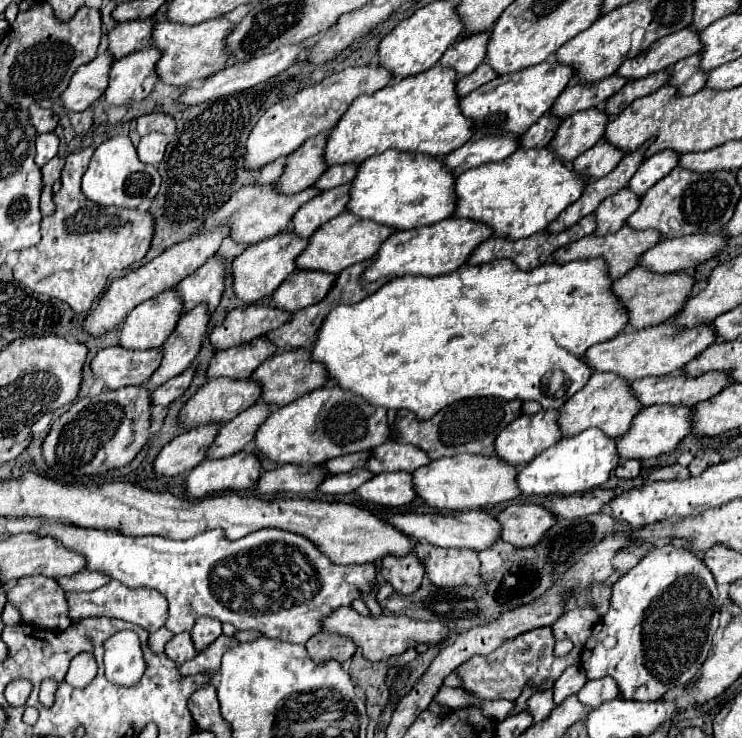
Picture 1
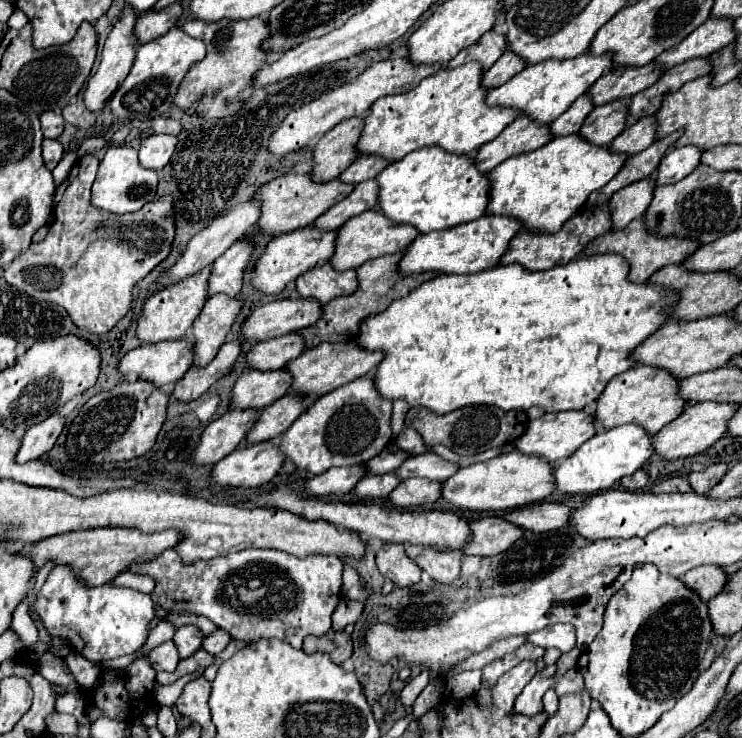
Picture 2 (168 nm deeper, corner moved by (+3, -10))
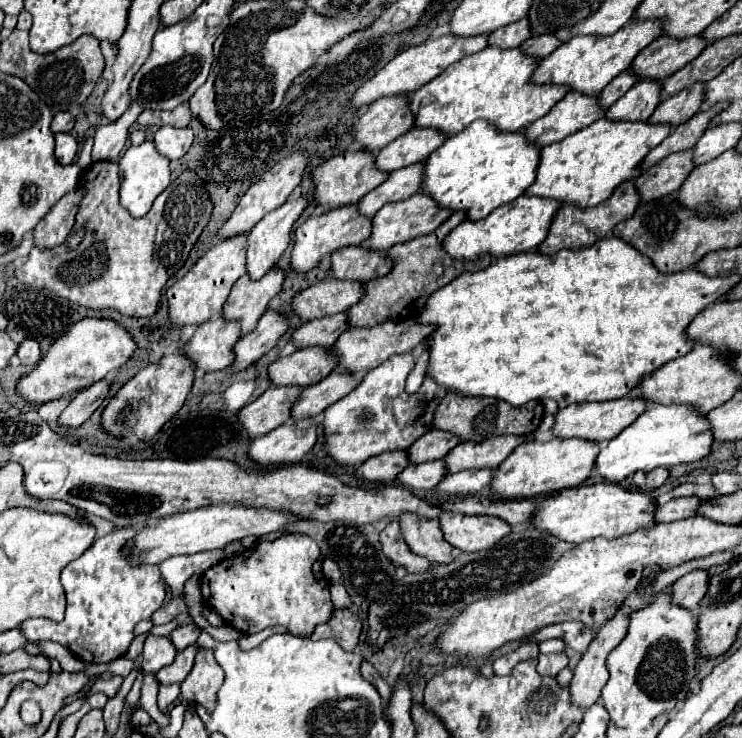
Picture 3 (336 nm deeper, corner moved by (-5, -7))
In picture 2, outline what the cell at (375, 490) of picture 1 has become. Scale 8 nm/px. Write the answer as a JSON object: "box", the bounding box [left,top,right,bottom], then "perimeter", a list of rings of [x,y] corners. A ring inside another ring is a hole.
{"box":[388,478,444,508],"perimeter":[[[408,478],[404,480],[388,498],[390,506],[394,508],[414,508],[422,504],[436,502],[442,494],[444,482],[428,480],[428,478]]]}

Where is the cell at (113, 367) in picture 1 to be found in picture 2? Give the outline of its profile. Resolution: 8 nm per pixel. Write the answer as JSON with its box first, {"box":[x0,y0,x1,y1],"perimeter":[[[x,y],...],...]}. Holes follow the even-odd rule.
{"box":[118,338,192,390],"perimeter":[[[180,338],[176,342],[156,342],[130,350],[120,360],[118,370],[126,378],[138,376],[154,382],[162,390],[170,390],[172,384],[184,378],[184,374],[192,368],[192,362],[192,342],[188,338]]]}

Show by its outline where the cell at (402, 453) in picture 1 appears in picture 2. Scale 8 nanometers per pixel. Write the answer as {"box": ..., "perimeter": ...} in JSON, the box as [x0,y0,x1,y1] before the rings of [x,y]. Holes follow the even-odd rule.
{"box":[396,452,460,480],"perimeter":[[[426,452],[426,454],[418,454],[412,456],[404,462],[404,466],[396,472],[400,478],[412,478],[412,476],[420,476],[420,478],[430,478],[430,480],[448,480],[452,474],[456,474],[460,470],[458,464],[448,462],[444,458],[440,458],[434,452]]]}

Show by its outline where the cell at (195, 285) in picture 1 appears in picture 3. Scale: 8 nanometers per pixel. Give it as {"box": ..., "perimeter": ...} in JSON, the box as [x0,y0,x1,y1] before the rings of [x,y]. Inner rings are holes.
{"box":[246,197,308,281],"perimeter":[[[302,197],[296,201],[286,201],[282,207],[268,213],[254,225],[254,229],[248,233],[246,247],[246,275],[250,279],[256,281],[266,275],[268,269],[272,269],[278,257],[286,251],[292,225],[306,205],[308,201]]]}

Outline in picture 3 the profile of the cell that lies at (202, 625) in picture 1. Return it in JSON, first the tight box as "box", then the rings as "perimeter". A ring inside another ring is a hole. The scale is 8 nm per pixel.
{"box":[170,623,200,651],"perimeter":[[[190,623],[190,625],[182,625],[182,627],[176,627],[172,633],[170,633],[170,639],[176,647],[176,651],[184,651],[188,645],[196,645],[196,639],[200,635],[200,627]]]}

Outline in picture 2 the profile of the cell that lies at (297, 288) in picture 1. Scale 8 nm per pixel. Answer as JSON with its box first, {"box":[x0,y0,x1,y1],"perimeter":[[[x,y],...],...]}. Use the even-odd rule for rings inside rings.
{"box":[296,262,358,304],"perimeter":[[[330,262],[314,266],[296,280],[296,290],[302,294],[302,298],[316,298],[320,304],[328,304],[336,296],[352,294],[356,286],[358,282],[354,268],[338,272]]]}

